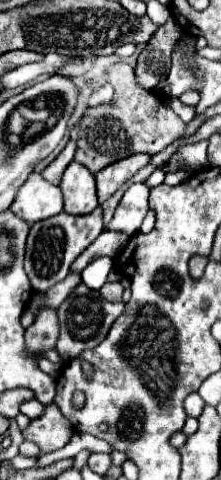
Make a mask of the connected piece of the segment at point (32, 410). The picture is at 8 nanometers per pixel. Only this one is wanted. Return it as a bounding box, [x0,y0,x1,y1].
[20,399,44,419]

